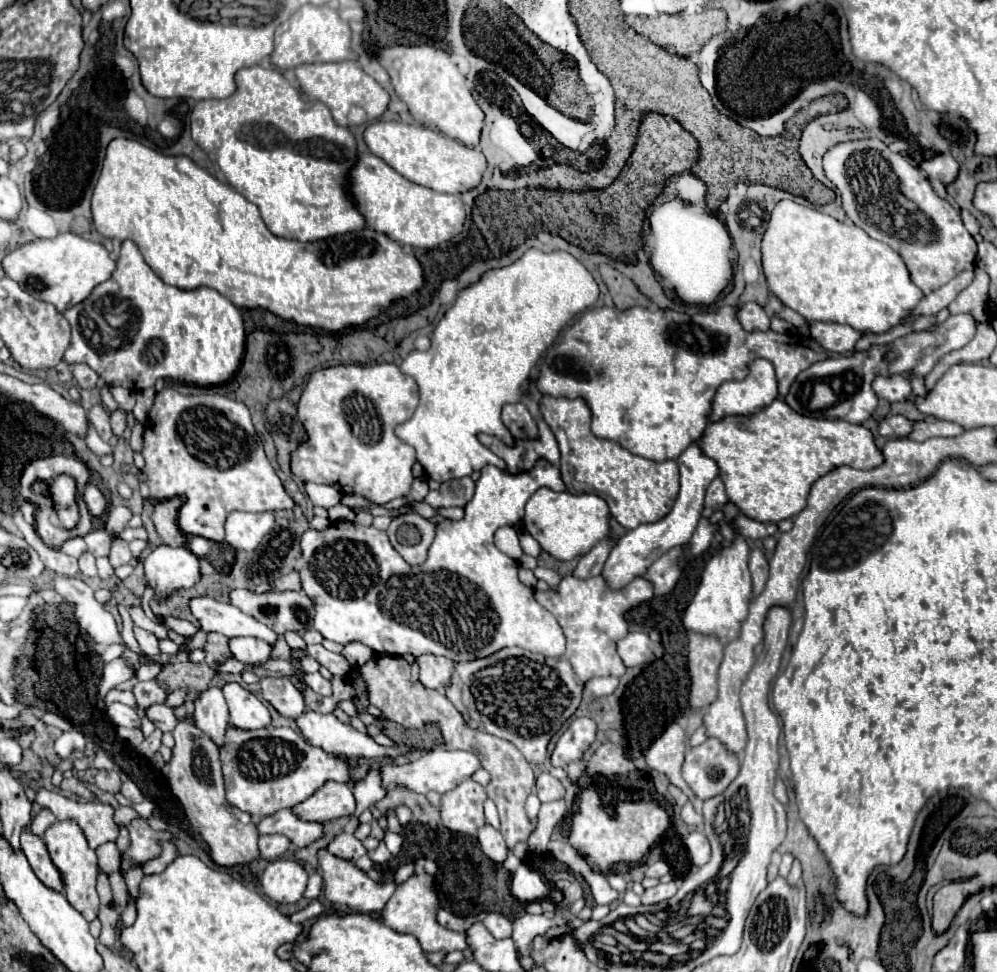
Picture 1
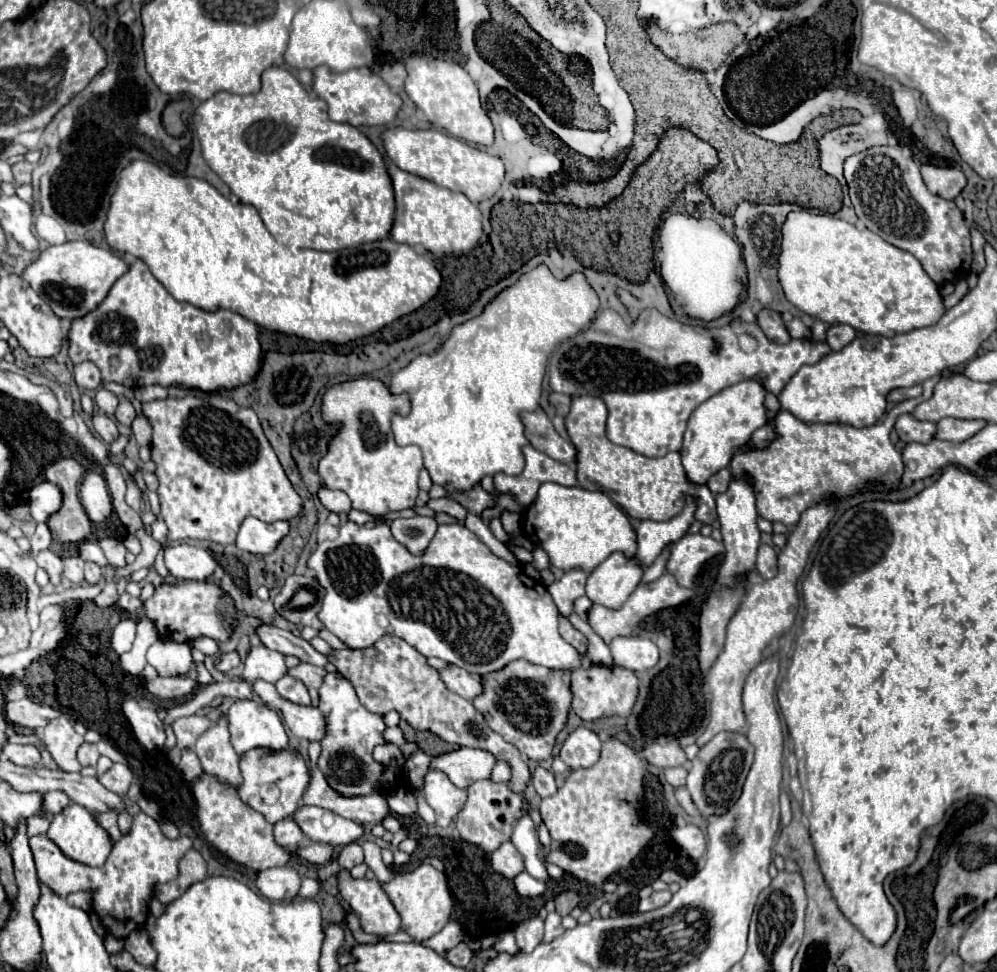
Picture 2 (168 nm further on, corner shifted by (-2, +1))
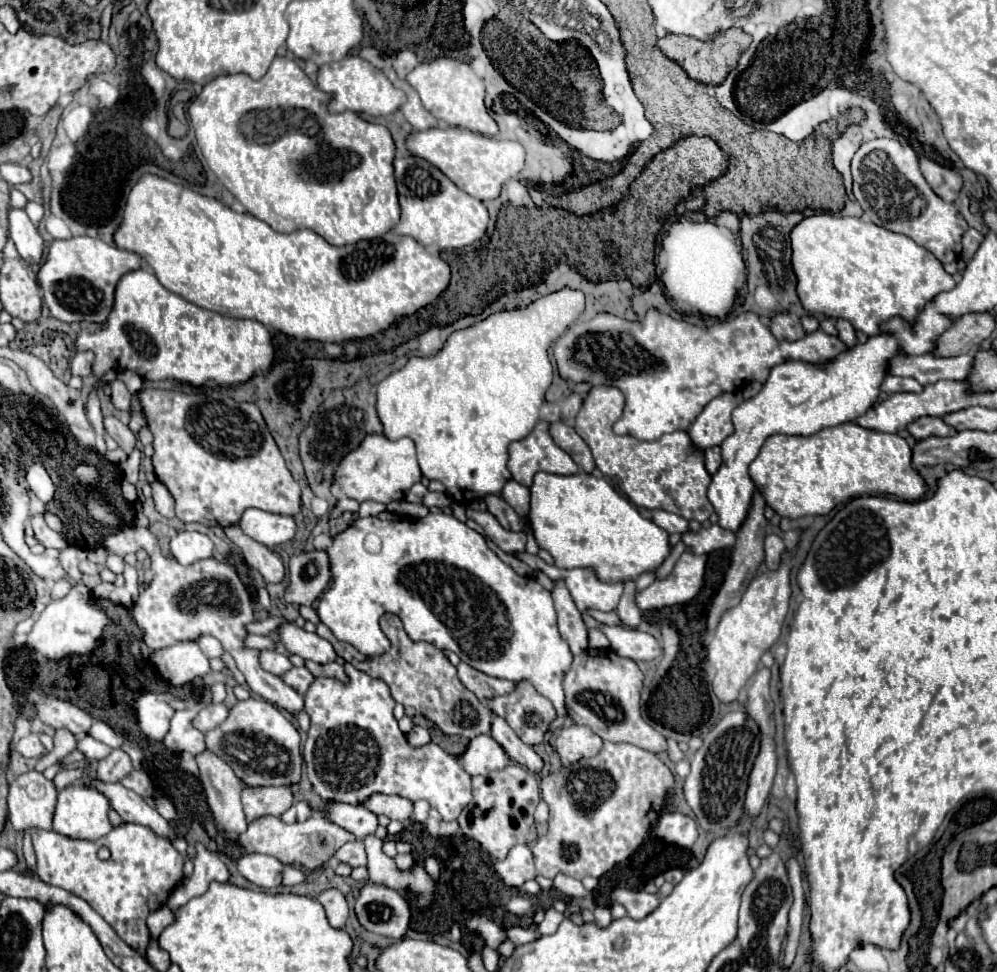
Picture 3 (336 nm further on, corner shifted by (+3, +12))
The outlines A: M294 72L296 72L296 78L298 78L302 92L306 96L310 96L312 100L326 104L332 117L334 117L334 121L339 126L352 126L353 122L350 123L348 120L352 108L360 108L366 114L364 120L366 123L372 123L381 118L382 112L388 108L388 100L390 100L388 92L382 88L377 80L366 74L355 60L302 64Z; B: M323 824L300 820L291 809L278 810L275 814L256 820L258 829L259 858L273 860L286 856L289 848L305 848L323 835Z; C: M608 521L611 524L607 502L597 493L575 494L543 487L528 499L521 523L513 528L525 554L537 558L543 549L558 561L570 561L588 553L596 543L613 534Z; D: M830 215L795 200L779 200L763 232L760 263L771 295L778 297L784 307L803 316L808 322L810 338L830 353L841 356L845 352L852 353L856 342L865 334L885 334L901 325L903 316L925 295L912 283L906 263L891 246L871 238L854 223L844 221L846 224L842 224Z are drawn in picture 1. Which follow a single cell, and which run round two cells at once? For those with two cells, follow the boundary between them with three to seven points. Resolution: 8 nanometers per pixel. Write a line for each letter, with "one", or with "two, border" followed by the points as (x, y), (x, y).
A: one
B: two, border (259, 835), (282, 834), (292, 847)
C: two, border (521, 523), (522, 528), (541, 548)
D: two, border (808, 323), (817, 320), (845, 323), (866, 333)

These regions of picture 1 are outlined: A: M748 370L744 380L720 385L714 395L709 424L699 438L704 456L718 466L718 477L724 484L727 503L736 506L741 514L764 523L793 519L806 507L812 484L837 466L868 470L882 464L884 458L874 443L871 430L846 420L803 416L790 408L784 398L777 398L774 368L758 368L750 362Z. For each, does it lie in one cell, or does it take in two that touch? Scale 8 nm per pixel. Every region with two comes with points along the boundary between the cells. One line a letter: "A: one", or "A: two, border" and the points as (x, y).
A: two, border (776, 398), (755, 413), (724, 415), (719, 419), (709, 421)

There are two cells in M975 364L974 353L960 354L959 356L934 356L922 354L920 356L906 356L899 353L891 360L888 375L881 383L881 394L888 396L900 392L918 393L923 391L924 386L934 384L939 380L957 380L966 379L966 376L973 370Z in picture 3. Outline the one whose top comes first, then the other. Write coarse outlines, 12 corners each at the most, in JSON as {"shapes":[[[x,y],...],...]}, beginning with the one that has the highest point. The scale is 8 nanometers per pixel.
{"shapes":[[[899,353],[888,375],[915,378],[924,387],[964,380],[974,353],[950,357]],[[886,375],[881,394],[918,393],[923,385],[915,378]]]}

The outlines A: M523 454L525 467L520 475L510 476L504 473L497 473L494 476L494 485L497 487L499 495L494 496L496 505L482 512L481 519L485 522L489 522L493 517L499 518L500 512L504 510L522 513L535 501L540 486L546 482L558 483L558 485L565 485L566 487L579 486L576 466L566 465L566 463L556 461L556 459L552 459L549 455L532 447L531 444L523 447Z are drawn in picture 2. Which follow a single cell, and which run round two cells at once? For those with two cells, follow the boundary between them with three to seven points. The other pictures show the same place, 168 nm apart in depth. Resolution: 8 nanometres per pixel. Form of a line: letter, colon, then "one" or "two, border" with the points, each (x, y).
A: one

